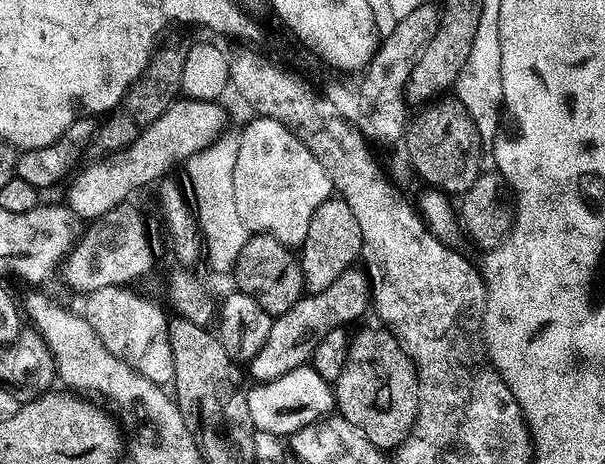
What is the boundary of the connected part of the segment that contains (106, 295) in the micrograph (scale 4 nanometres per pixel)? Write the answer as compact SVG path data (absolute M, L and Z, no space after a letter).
M126 285L101 287L101 291L86 294L87 322L97 331L101 343L121 359L137 375L145 375L153 383L164 387L170 386L175 379L173 367L173 351L169 348L167 334L168 314L163 314L153 302Z

